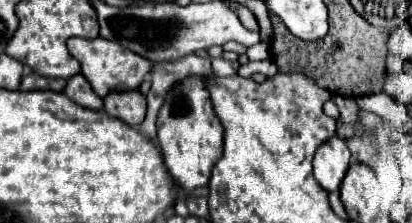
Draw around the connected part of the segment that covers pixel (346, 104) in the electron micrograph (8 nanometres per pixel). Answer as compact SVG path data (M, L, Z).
M333 96L333 102L337 104L343 122L353 122L353 120L357 120L357 112L359 112L359 108L357 108L355 100L341 98L341 96Z

